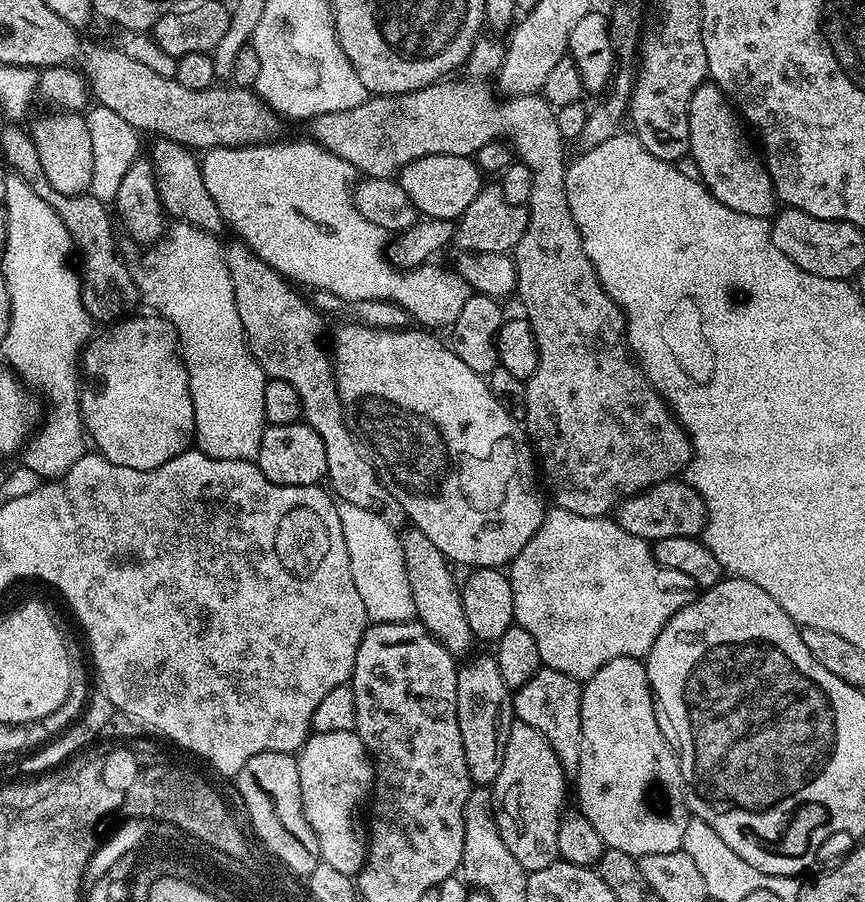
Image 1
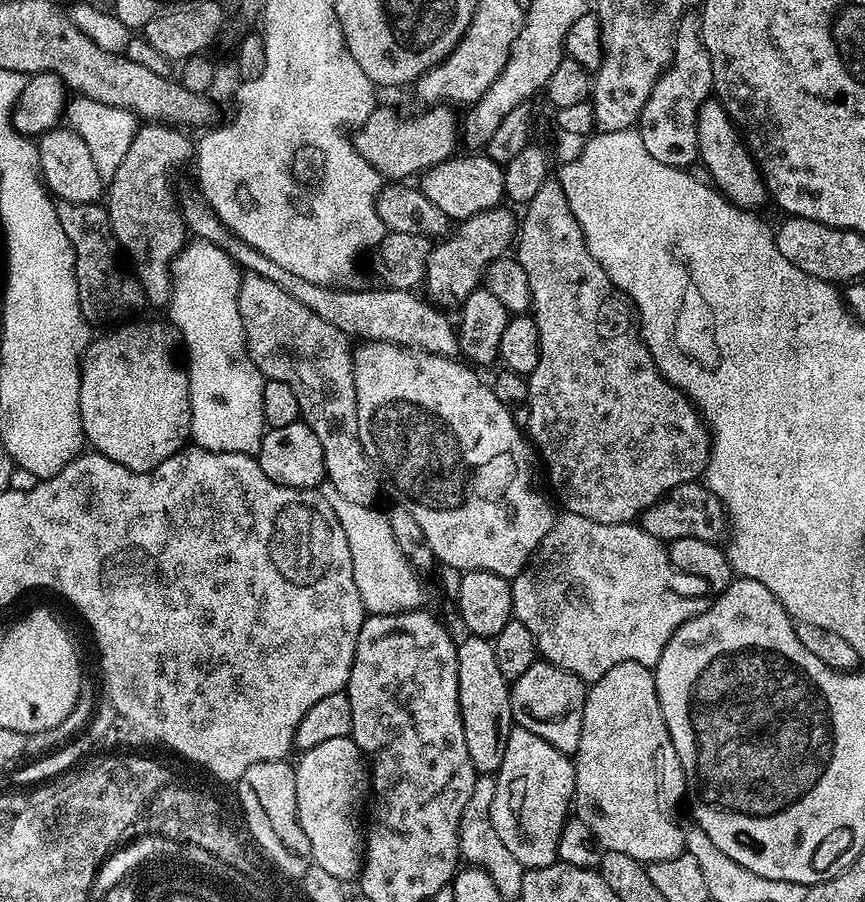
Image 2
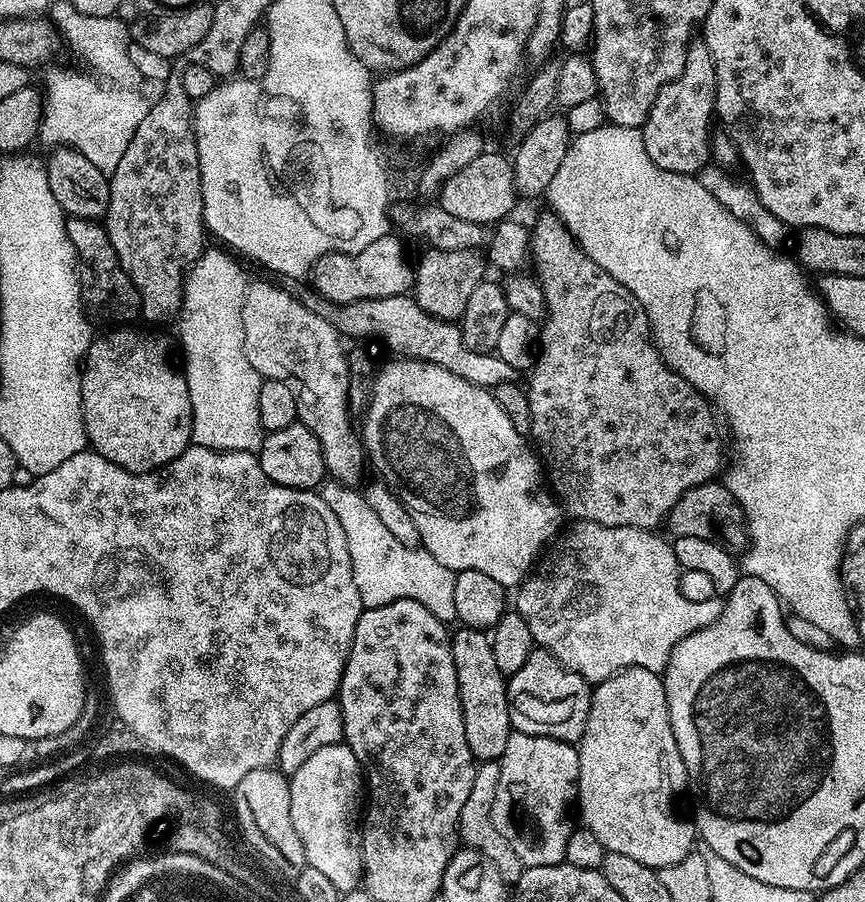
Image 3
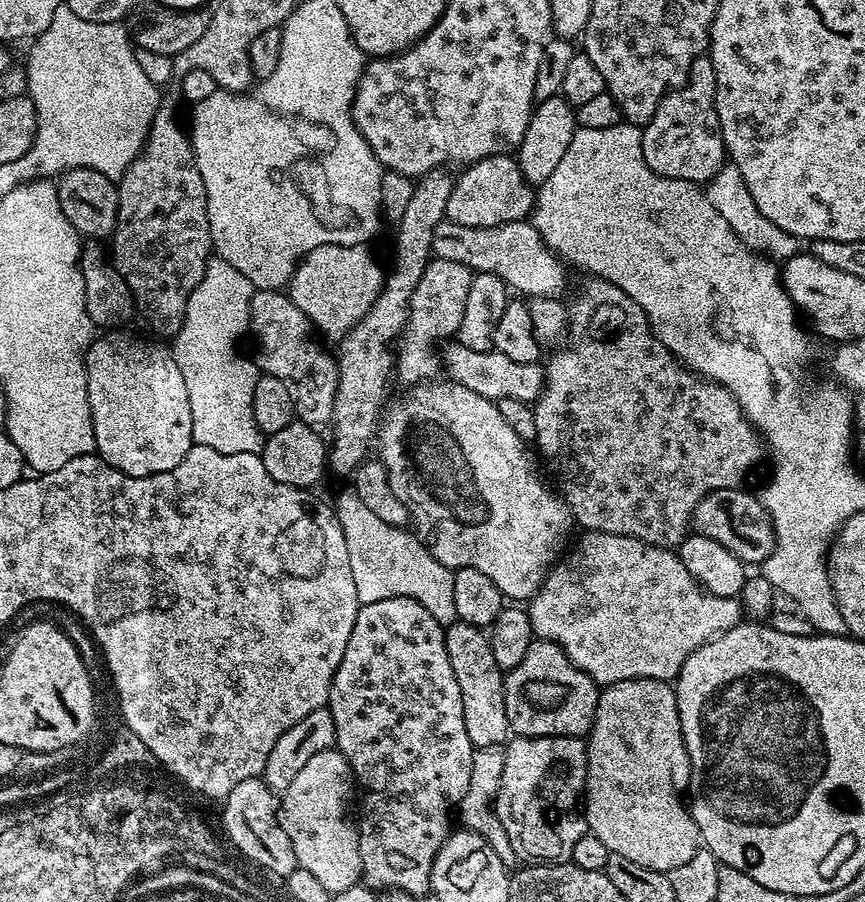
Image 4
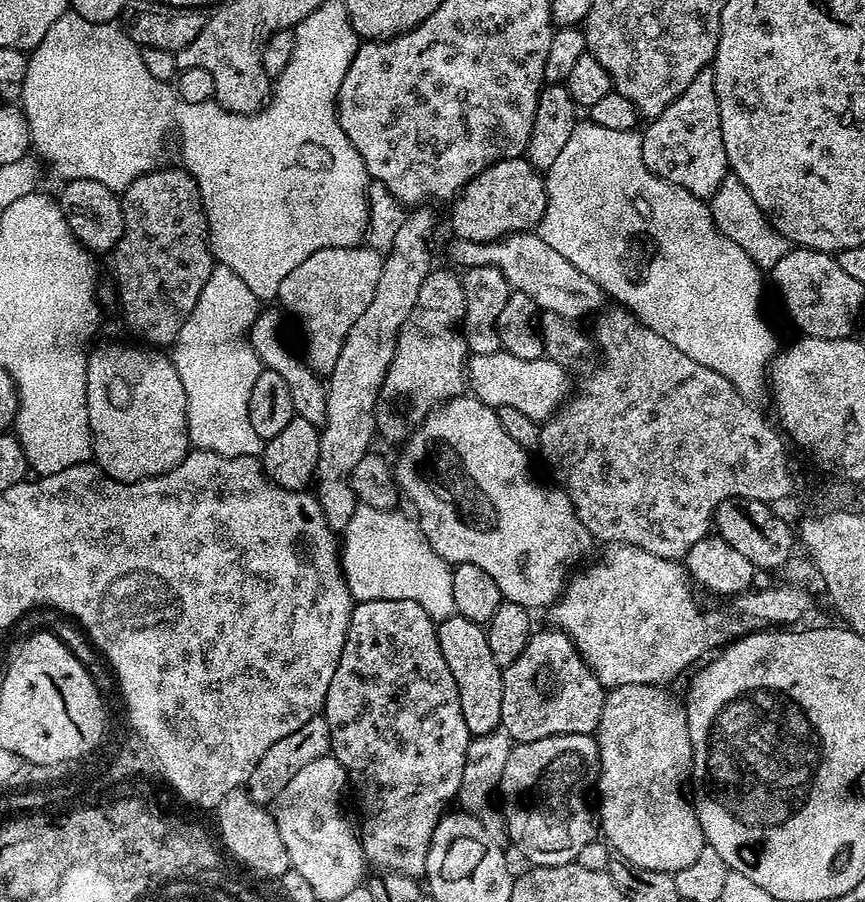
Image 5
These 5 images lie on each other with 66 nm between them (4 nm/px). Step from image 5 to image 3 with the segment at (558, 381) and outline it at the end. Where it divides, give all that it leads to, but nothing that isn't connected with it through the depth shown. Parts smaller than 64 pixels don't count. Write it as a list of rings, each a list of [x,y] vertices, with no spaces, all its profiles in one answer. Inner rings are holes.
[[[285,277],[282,286],[292,296],[298,297],[303,304],[316,314],[328,318],[341,332],[349,338],[378,338],[386,342],[395,355],[405,359],[428,361],[450,370],[450,374],[458,374],[458,378],[466,378],[466,382],[474,382],[474,386],[482,386],[489,390],[499,384],[506,384],[517,379],[518,373],[506,366],[502,358],[491,352],[470,350],[466,342],[462,342],[462,330],[459,323],[440,320],[436,316],[422,310],[415,297],[410,294],[392,295],[390,298],[362,299],[354,303],[332,305],[322,299],[303,281]]]

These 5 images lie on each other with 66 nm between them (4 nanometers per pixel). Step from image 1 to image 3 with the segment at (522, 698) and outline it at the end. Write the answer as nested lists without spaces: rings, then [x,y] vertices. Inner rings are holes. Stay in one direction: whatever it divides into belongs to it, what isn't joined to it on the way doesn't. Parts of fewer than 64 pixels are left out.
[[[533,647],[526,666],[518,674],[507,677],[508,709],[515,731],[549,736],[555,740],[579,742],[586,730],[586,718],[590,714],[592,688],[588,681],[574,674],[554,654],[545,648]]]

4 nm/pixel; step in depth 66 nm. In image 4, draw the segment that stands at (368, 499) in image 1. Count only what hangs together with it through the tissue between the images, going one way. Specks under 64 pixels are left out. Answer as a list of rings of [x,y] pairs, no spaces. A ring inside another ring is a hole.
[[[270,288],[253,291],[246,340],[252,343],[250,359],[257,369],[263,375],[286,382],[292,389],[295,419],[301,420],[315,432],[327,433],[334,418],[338,366],[336,356],[324,352],[325,345],[314,335],[306,314],[302,314],[302,310],[298,310],[298,306],[294,306],[294,302],[283,291]]]

